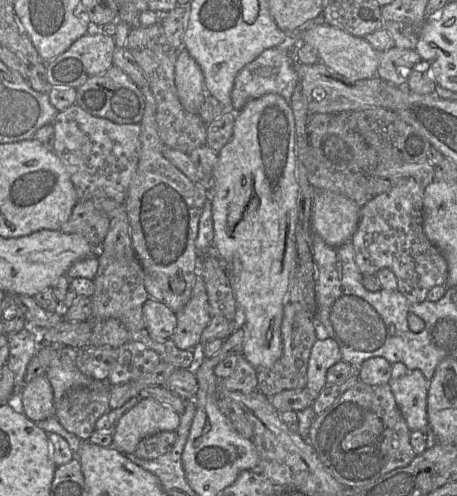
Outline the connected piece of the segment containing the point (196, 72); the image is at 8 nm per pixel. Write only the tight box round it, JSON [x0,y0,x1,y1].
[174,47,207,114]

